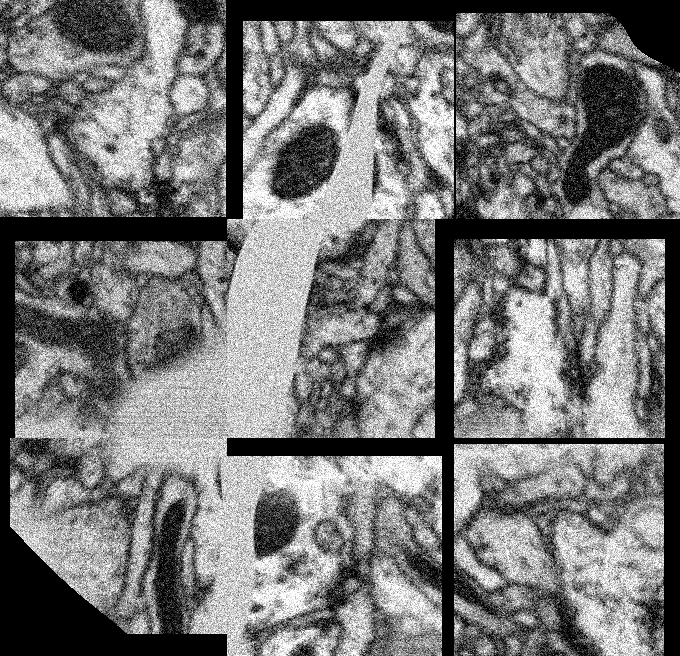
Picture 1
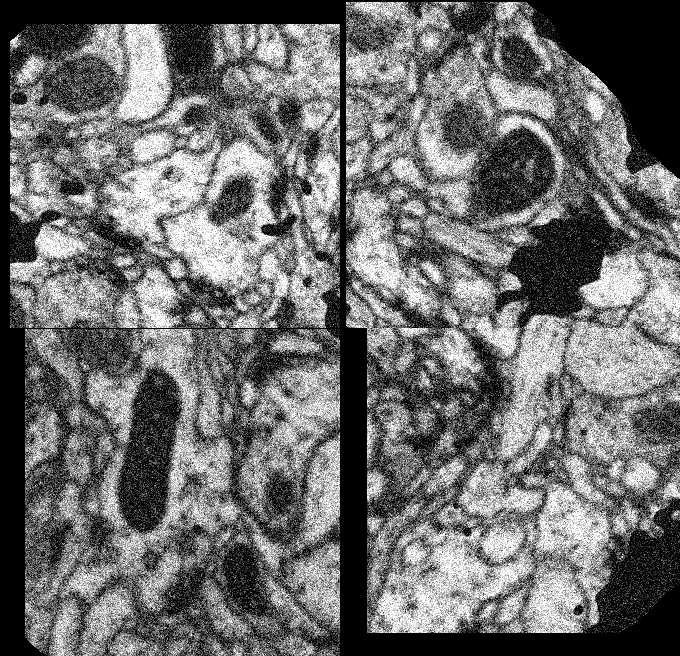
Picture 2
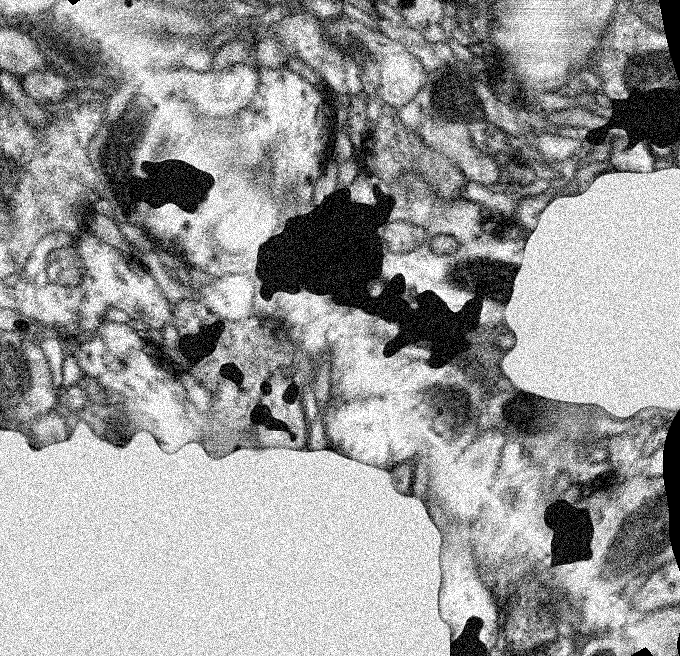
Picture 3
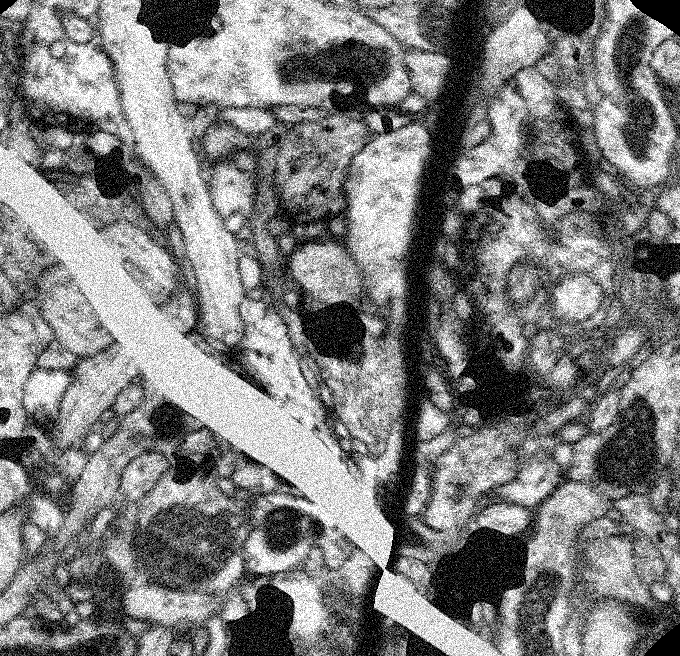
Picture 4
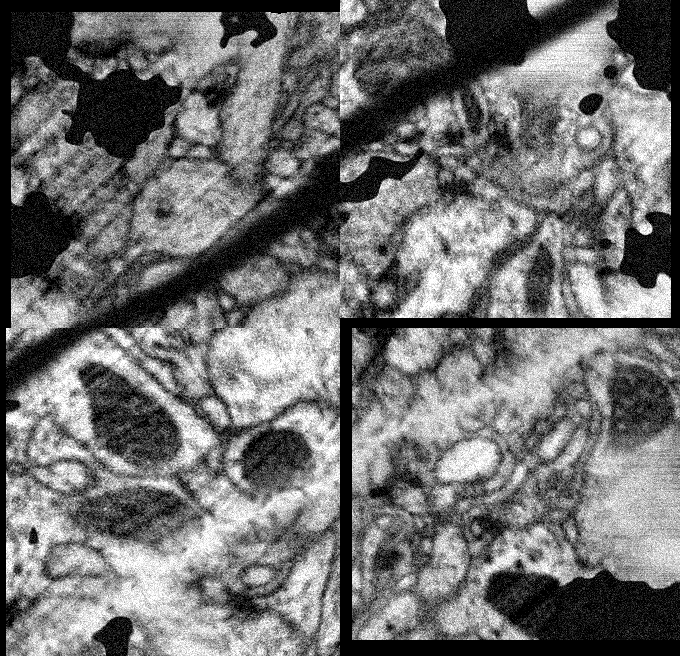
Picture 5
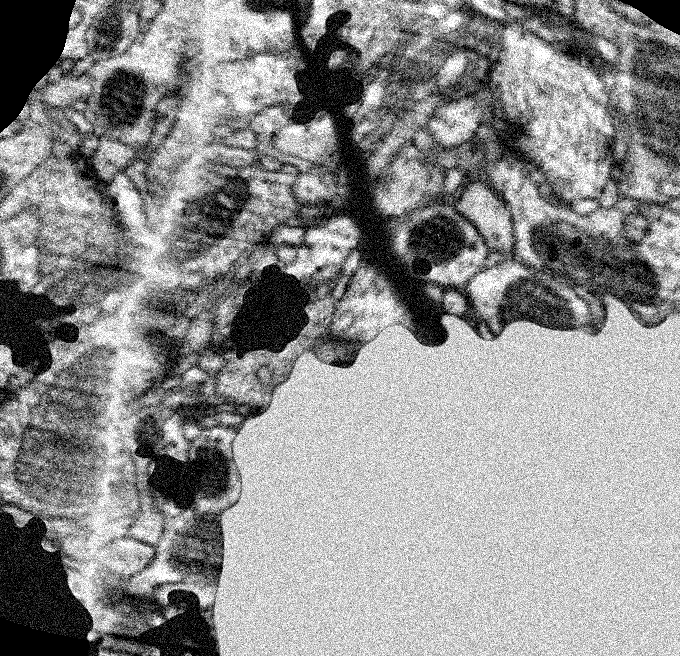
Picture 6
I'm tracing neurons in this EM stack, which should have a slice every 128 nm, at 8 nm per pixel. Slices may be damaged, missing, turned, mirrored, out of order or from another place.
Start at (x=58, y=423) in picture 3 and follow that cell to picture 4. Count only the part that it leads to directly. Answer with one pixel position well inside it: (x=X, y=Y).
(x=140, y=475)

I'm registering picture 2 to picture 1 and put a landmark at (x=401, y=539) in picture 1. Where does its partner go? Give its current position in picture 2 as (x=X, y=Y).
(x=245, y=563)

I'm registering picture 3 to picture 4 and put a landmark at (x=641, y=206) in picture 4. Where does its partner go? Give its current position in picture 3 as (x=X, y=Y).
(x=524, y=201)

